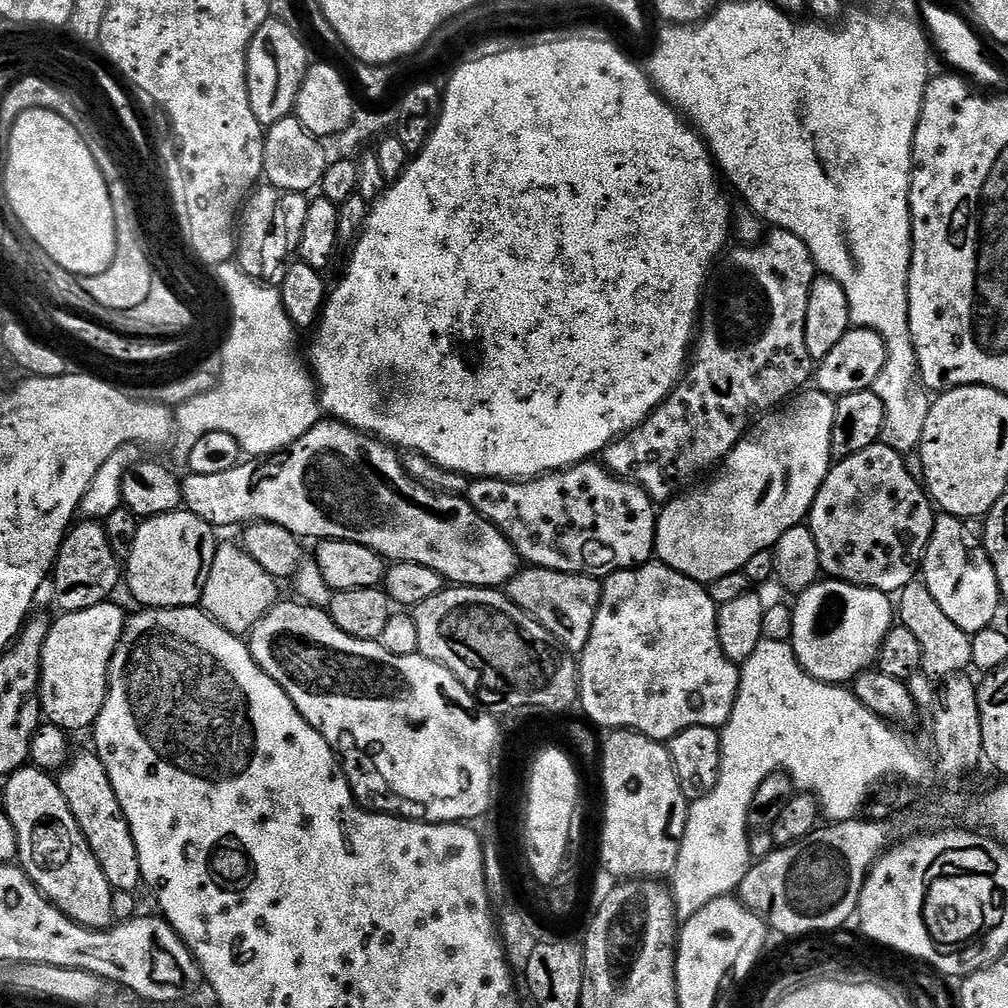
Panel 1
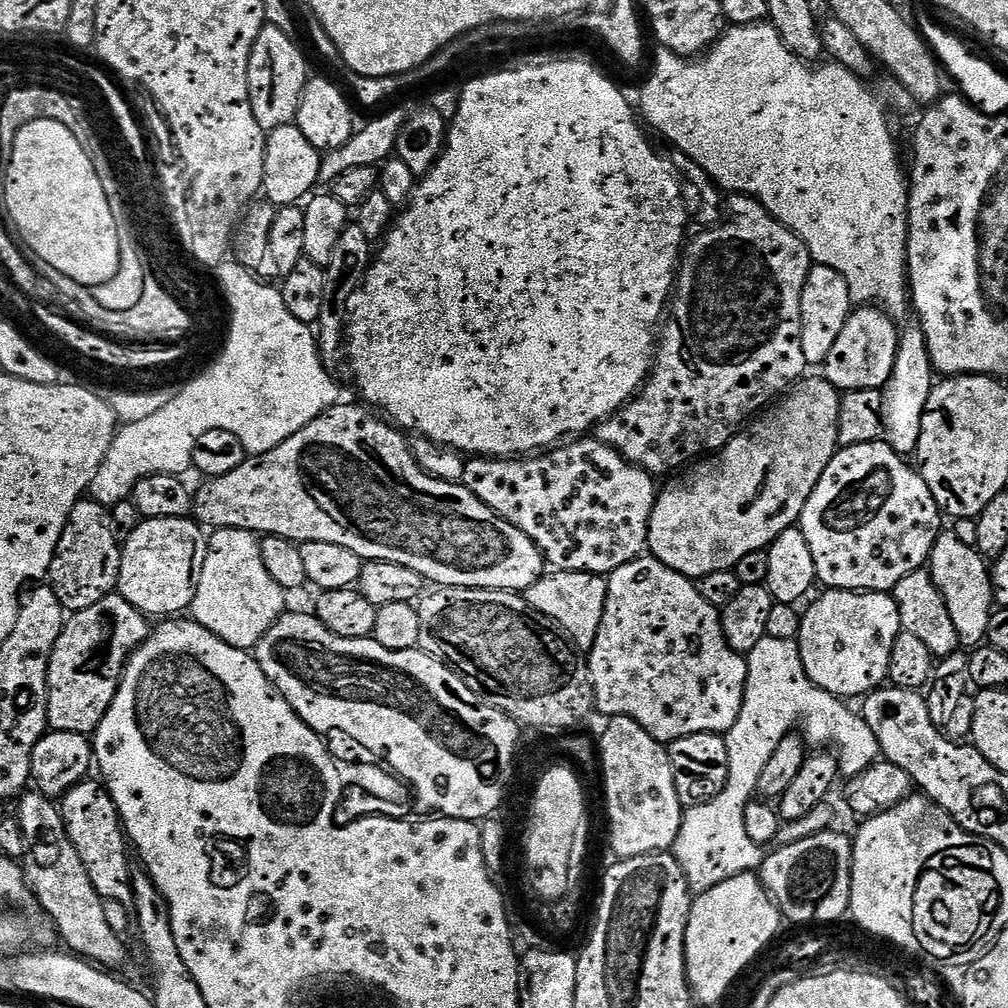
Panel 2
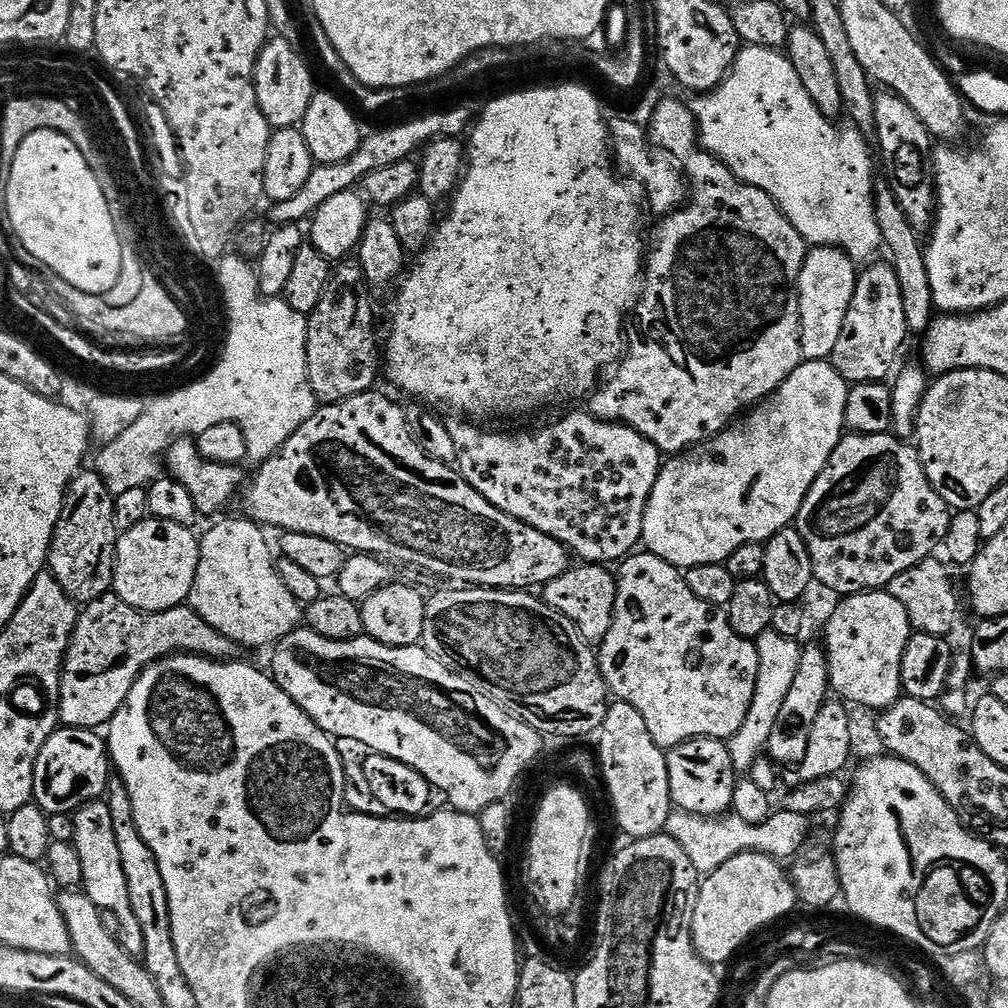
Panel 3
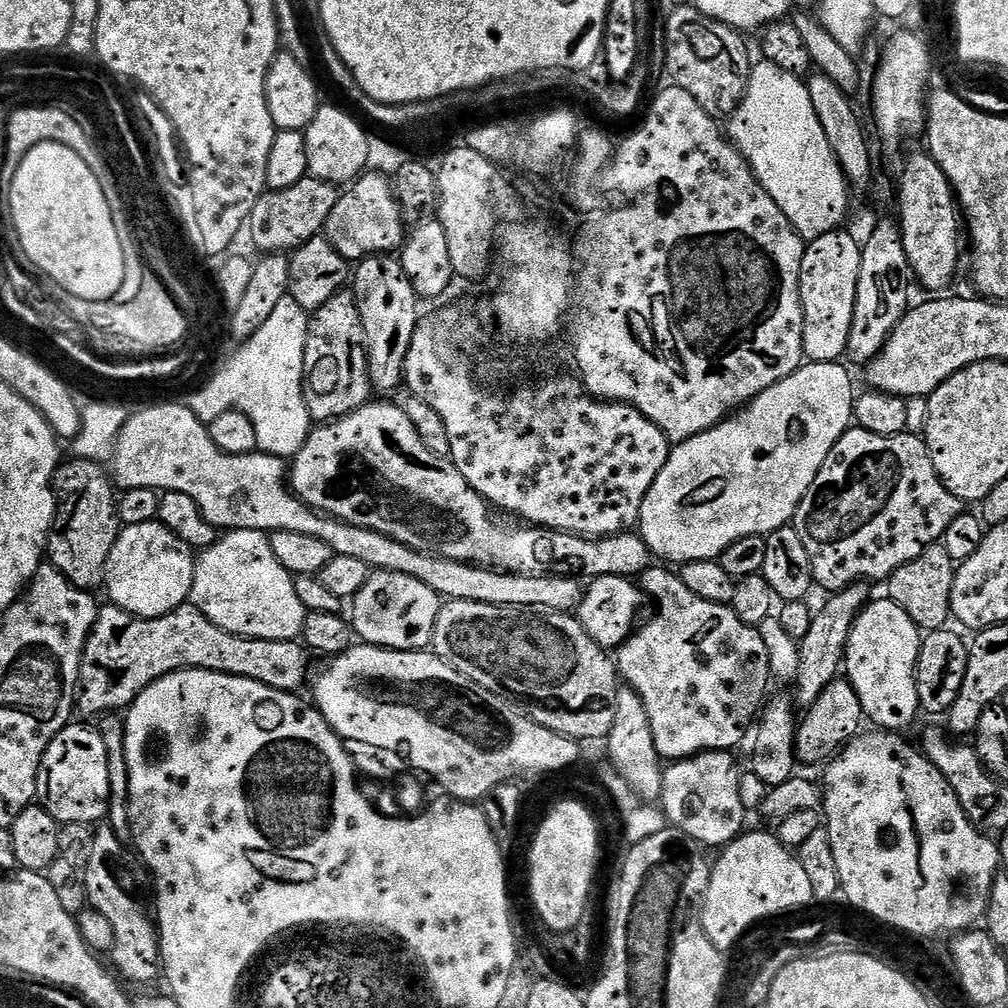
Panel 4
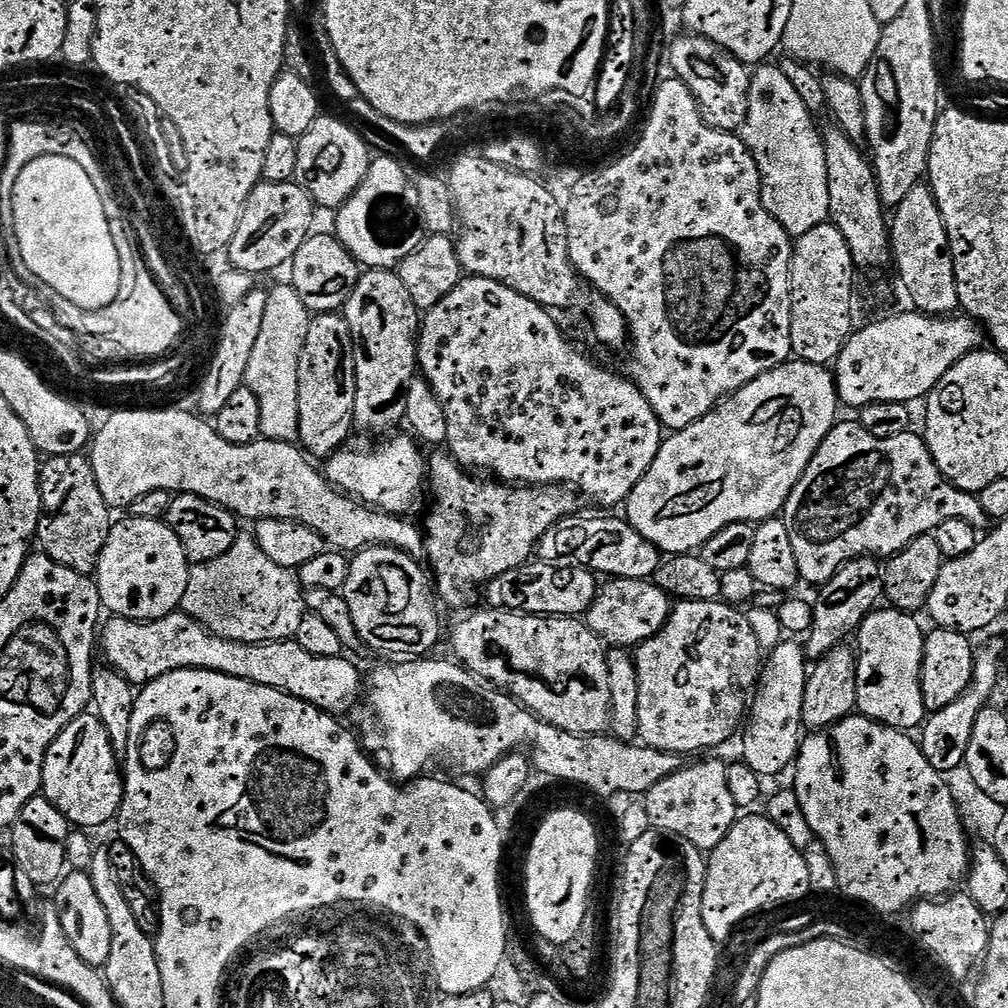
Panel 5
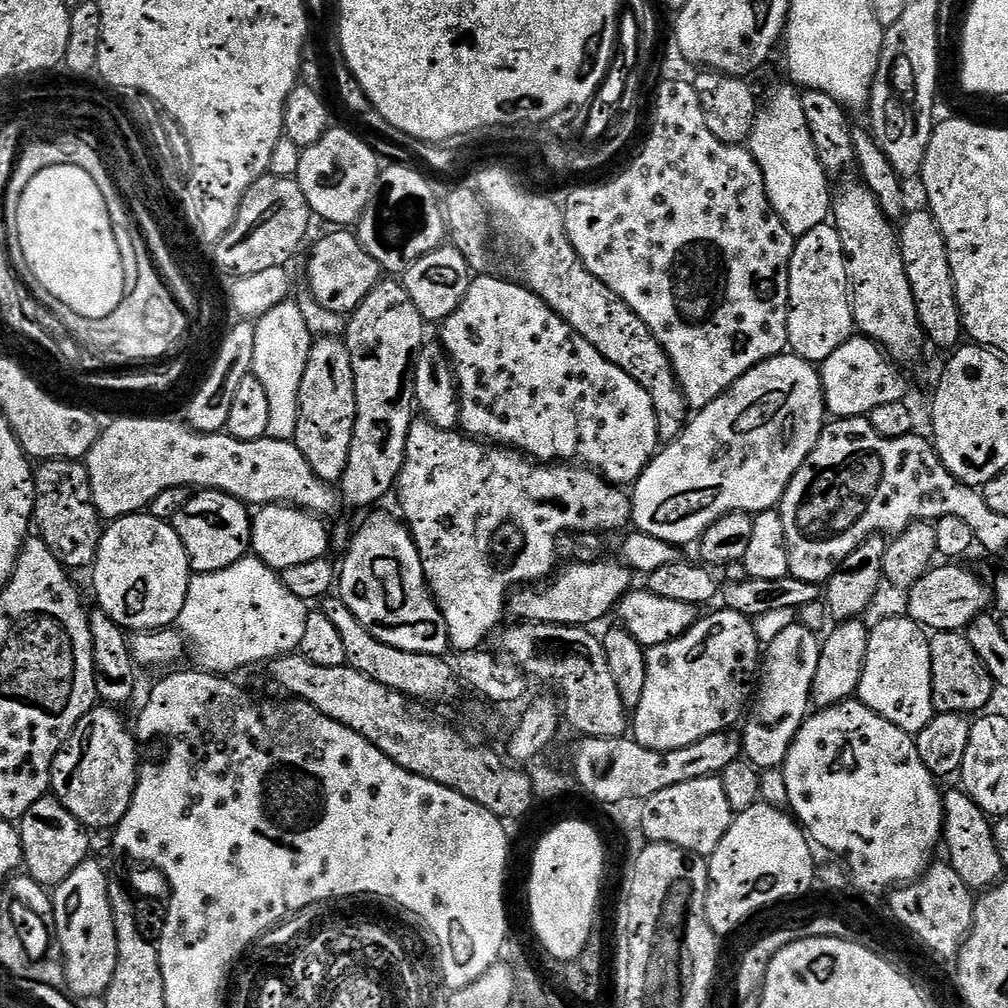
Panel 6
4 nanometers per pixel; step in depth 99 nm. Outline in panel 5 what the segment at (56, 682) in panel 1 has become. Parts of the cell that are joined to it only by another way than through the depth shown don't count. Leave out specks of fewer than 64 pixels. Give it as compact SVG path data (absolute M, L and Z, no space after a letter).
M182 610L157 620L127 620L112 616L109 621L102 628L102 652L104 648L108 655L107 663L121 672L133 686L149 684L178 670L201 668L285 692L337 718L343 717L343 712L350 711L360 696L360 672L347 660L347 655L318 658L302 650L295 639L270 644L243 644L226 640L209 632Z

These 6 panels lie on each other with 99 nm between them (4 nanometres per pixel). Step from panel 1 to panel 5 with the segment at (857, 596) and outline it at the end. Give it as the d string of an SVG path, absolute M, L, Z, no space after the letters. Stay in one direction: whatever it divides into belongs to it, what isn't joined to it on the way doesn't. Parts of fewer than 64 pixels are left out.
M884 606L879 610L873 610L860 623L858 629L860 646L858 645L856 707L859 715L866 716L869 720L876 720L879 724L887 724L889 728L919 729L926 719L922 686L920 685L920 667L924 663L926 632L925 629L920 629L920 624L916 619L915 615L901 612L891 606Z

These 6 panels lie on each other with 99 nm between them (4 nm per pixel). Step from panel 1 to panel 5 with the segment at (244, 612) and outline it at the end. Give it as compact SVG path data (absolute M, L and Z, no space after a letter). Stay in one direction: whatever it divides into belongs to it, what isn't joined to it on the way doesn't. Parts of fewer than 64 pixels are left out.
M237 535L234 546L230 546L222 558L191 565L182 611L216 636L252 644L256 628L252 628L252 616L248 616L248 628L244 628L244 600L240 600L240 596L244 596L244 572L248 572L248 592L256 588L256 576L252 576L252 572L272 572L272 636L281 640L293 639L306 611L300 581L289 569L278 566L278 562L270 562L251 535Z

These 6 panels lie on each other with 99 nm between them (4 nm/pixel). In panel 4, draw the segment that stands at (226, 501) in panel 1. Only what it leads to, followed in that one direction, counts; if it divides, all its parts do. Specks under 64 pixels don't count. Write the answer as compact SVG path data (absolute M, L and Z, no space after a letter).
M369 402L363 404L358 410L354 410L349 416L343 416L337 420L330 420L313 427L309 432L302 450L290 464L290 487L301 500L305 500L312 508L324 513L325 516L332 516L336 520L341 520L354 526L362 526L366 530L378 530L386 534L388 538L394 538L394 542L402 542L404 546L410 546L419 552L428 552L432 556L441 556L447 560L457 560L463 564L475 564L478 568L490 568L498 572L513 572L514 574L526 574L527 576L574 576L577 578L595 578L597 576L627 576L629 578L639 577L650 567L650 553L648 544L643 536L635 531L629 530L620 532L617 536L602 536L593 538L590 536L576 536L572 532L557 532L555 528L542 528L539 526L520 526L524 528L503 528L498 521L492 520L489 505L483 496L480 496L462 478L462 474L452 464L448 456L439 456L418 438L418 430L414 430L414 422L404 413L403 407L396 404L375 404Z

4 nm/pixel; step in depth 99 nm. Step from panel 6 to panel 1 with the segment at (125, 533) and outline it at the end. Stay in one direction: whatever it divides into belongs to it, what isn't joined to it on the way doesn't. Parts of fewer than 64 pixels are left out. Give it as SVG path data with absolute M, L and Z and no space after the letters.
M187 510L147 517L141 523L134 546L126 558L126 588L128 584L133 598L144 608L190 608L199 605L204 594L204 580L210 578L210 566L214 566L218 547L215 535L217 533L211 524L202 522L202 518Z

